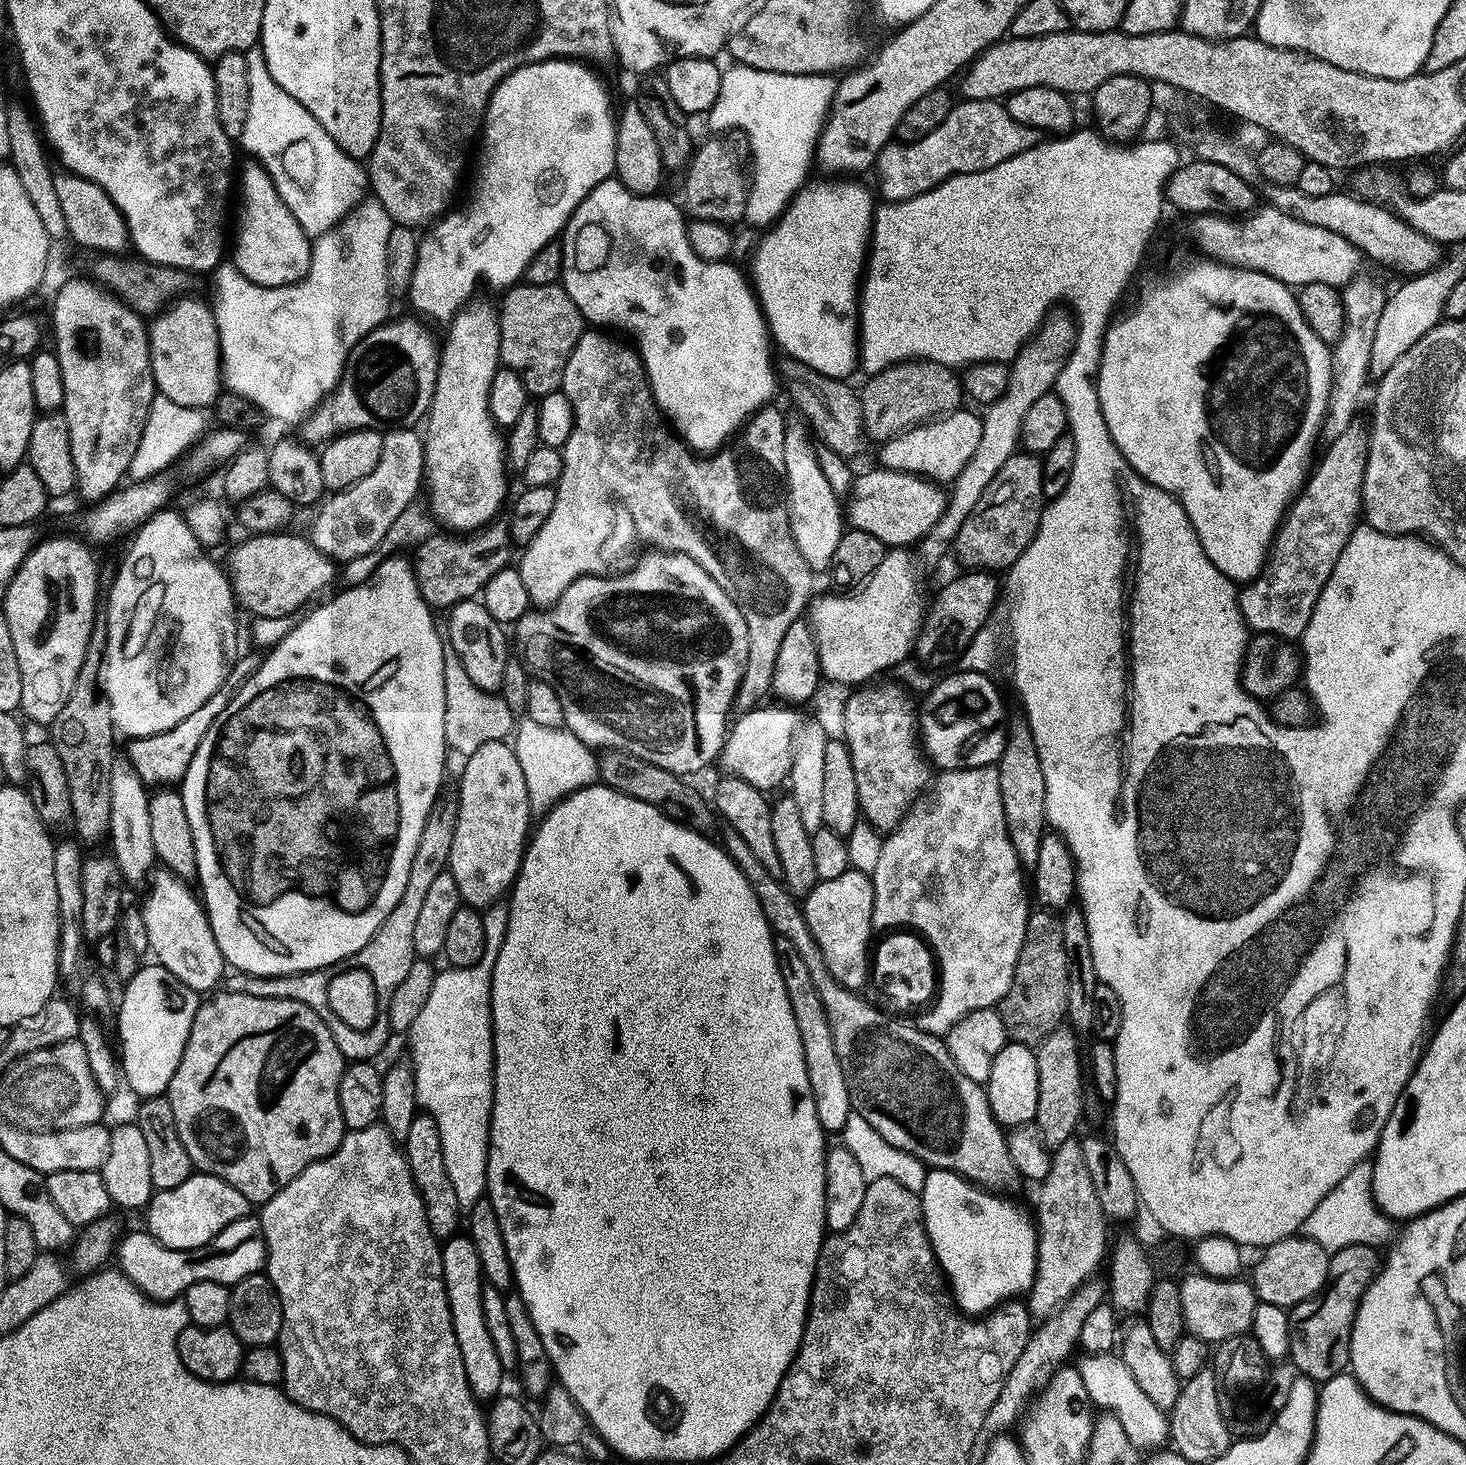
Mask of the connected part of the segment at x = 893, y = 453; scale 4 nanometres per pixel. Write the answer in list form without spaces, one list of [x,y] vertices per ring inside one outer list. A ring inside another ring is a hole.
[[[957,410],[937,419],[931,419],[885,441],[880,448],[879,463],[890,470],[923,476],[925,480],[937,482],[955,480],[958,474],[962,474],[966,462],[974,458],[978,442],[982,442],[983,419],[972,412],[964,411]]]

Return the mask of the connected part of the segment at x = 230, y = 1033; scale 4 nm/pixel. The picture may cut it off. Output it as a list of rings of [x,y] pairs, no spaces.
[[[227,990],[217,991],[208,999],[205,999],[196,1011],[188,1041],[178,1062],[178,1070],[174,1070],[174,1078],[170,1078],[166,1095],[171,1108],[174,1109],[174,1126],[178,1126],[178,1138],[182,1138],[182,1146],[186,1146],[186,1154],[190,1154],[190,1162],[197,1173],[217,1176],[222,1182],[234,1186],[234,1190],[238,1190],[238,1194],[242,1194],[242,1198],[246,1198],[249,1205],[263,1206],[267,1200],[274,1198],[274,1194],[294,1182],[294,1178],[298,1178],[298,1174],[302,1174],[306,1166],[338,1150],[346,1131],[342,1106],[338,1106],[338,1086],[342,1082],[346,1061],[338,1050],[338,1042],[334,1042],[334,1034],[330,1034],[326,1022],[322,1022],[322,1018],[318,1018],[318,1014],[314,1014],[314,1010],[310,1010],[310,1006],[302,1002],[286,998],[254,998],[254,994],[234,994]]]

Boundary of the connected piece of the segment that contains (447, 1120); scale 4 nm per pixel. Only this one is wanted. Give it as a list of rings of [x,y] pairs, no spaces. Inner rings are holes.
[[[503,903],[494,904],[483,913],[486,946],[482,958],[474,966],[437,971],[434,990],[418,1013],[418,1018],[406,1033],[412,1051],[410,1063],[414,1074],[417,1105],[434,1118],[442,1138],[442,1158],[446,1158],[446,1174],[454,1185],[461,1209],[467,1210],[474,1202],[485,1199],[488,1187],[488,1135],[492,1125],[492,967],[508,929],[508,909]]]

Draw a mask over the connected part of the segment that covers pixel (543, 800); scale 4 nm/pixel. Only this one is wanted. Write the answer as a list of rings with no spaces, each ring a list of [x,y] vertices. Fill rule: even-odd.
[[[527,718],[521,719],[514,732],[514,747],[518,762],[522,762],[522,774],[526,774],[528,797],[537,813],[547,813],[549,808],[572,792],[597,783],[597,753],[563,726],[551,728]]]

